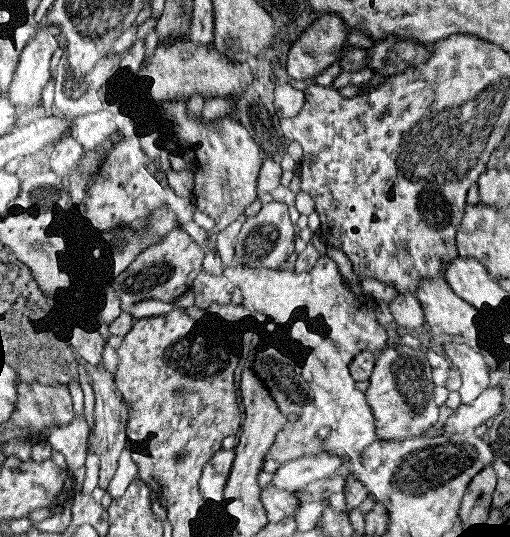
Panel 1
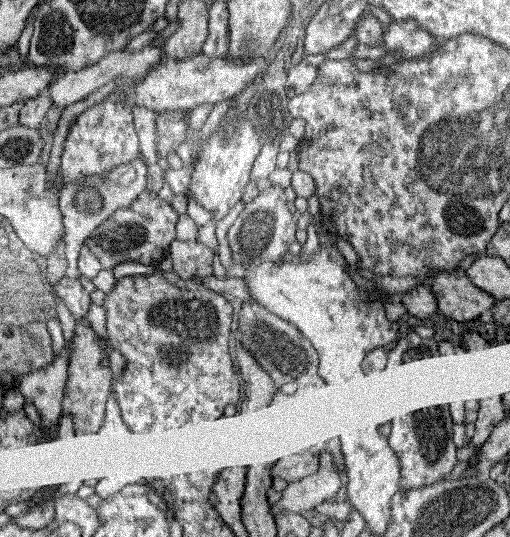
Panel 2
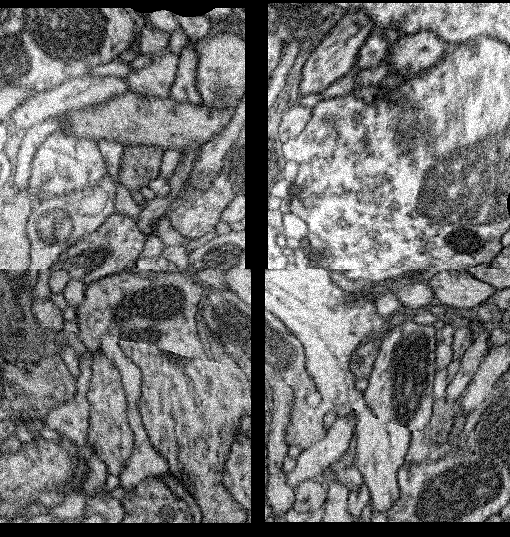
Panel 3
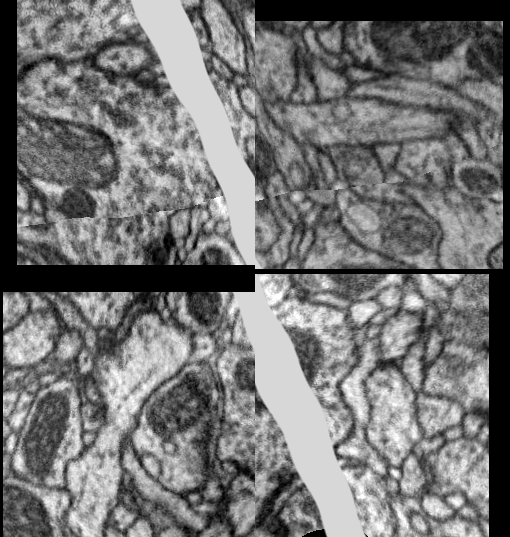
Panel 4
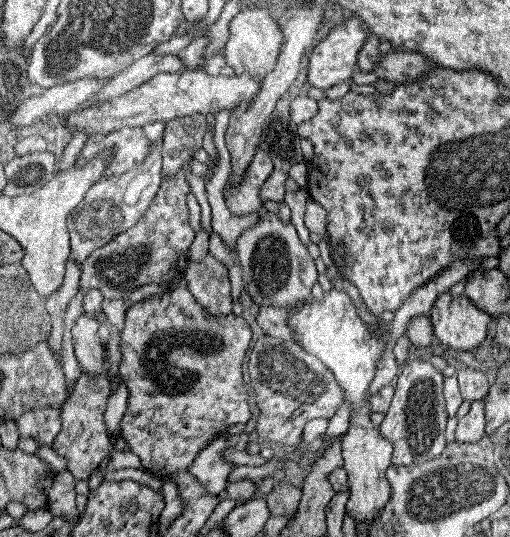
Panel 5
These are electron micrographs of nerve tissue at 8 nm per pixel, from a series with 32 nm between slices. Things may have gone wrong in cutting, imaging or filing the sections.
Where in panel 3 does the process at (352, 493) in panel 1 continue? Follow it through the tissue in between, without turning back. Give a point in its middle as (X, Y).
(357, 502)

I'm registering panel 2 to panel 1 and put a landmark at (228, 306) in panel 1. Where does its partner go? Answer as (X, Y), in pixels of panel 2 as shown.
(208, 274)

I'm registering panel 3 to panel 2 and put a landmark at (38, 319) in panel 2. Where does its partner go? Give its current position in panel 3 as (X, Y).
(52, 355)

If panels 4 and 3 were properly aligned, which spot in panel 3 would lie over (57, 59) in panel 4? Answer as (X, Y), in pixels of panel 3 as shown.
(477, 39)

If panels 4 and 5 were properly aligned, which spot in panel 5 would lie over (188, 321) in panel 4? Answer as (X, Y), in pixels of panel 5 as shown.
(289, 293)

